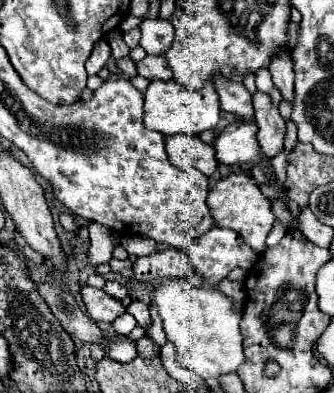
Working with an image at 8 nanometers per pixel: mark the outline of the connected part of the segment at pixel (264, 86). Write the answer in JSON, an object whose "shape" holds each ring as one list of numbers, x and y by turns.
{"shape":[[261,68,256,72,256,88,260,91,269,93,273,88,272,76,267,68]]}

